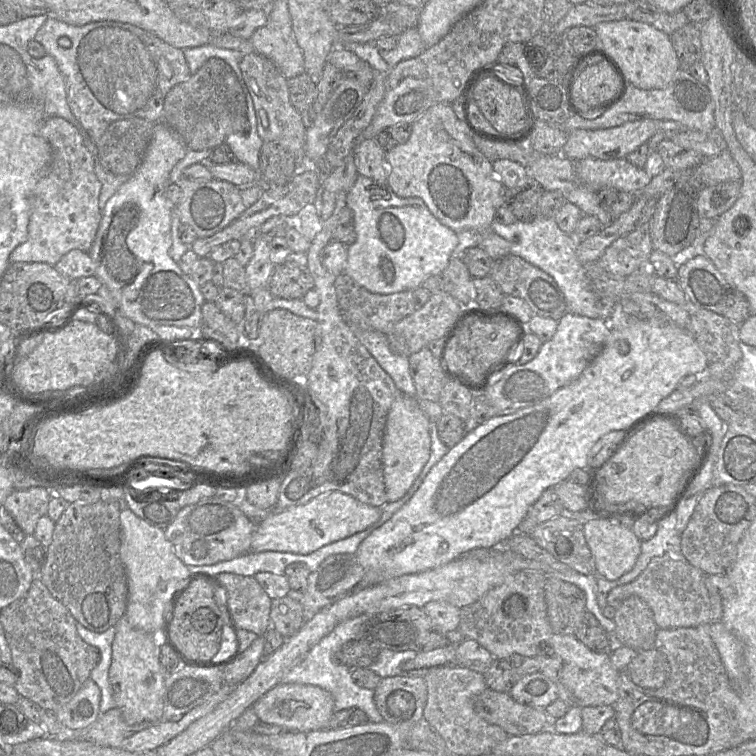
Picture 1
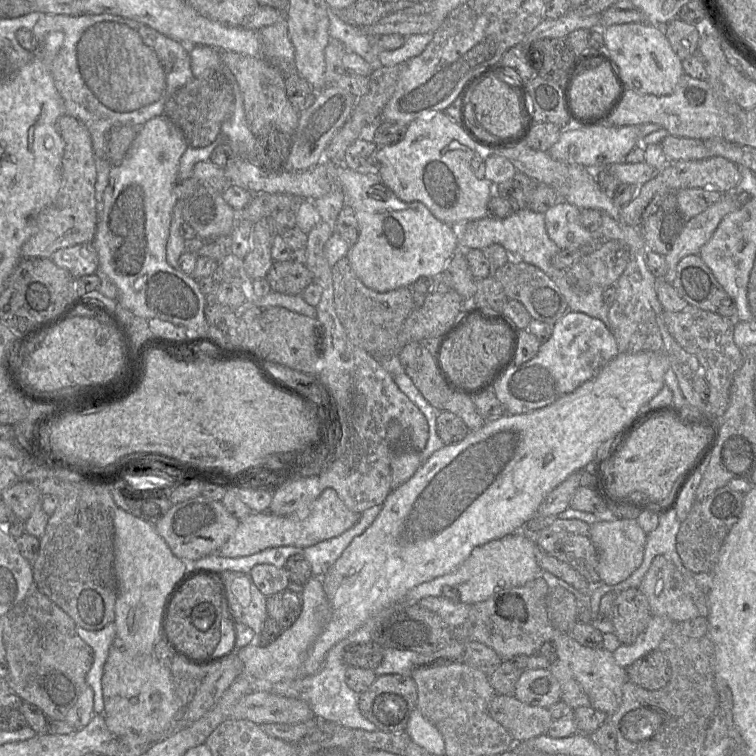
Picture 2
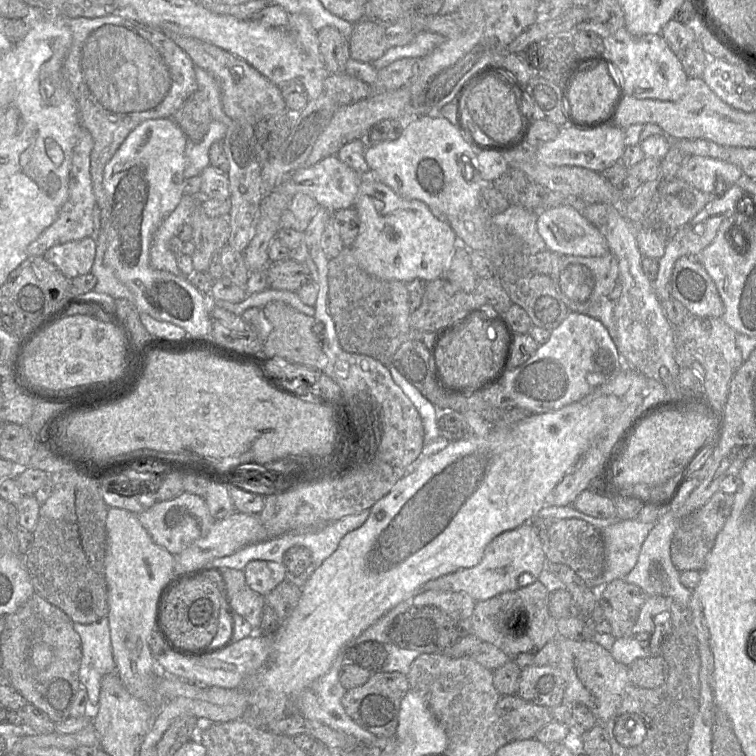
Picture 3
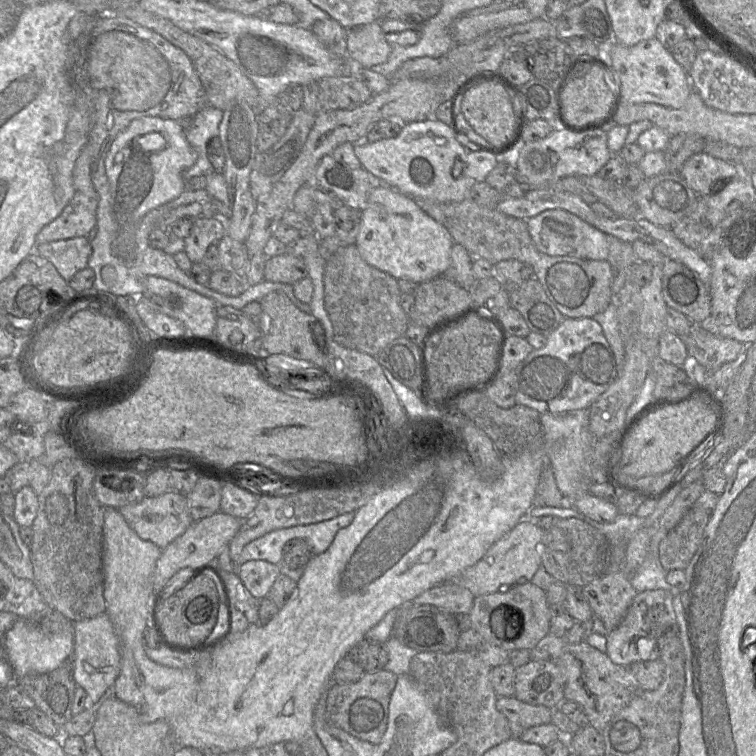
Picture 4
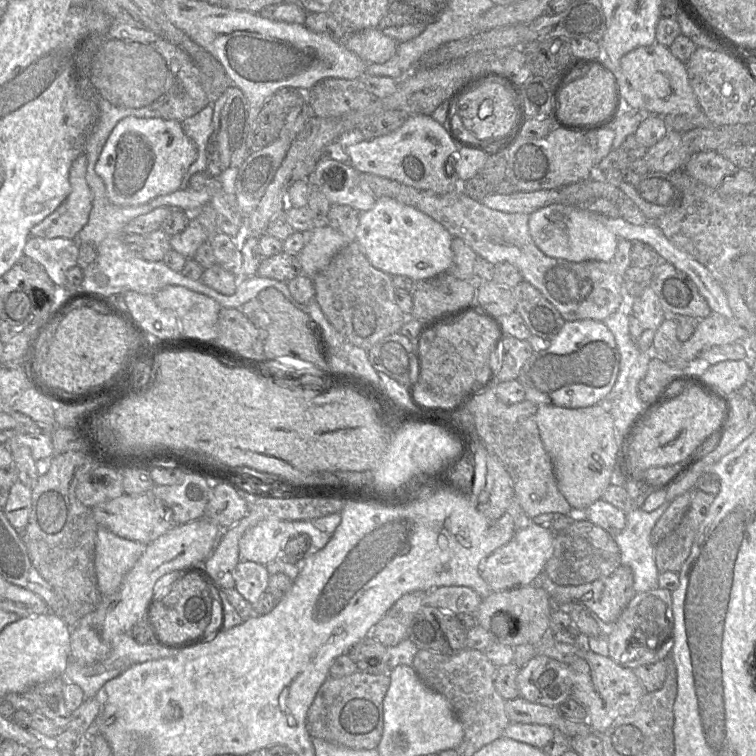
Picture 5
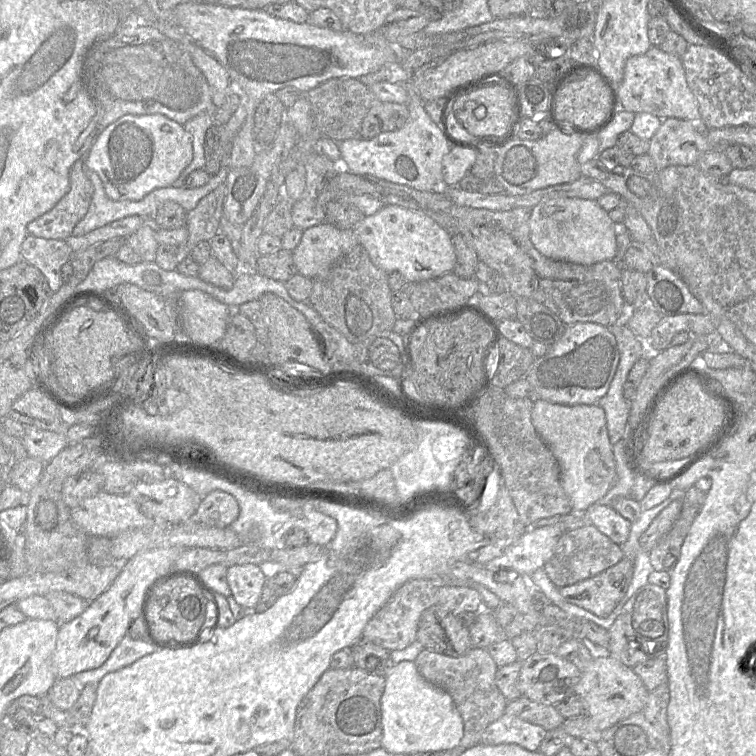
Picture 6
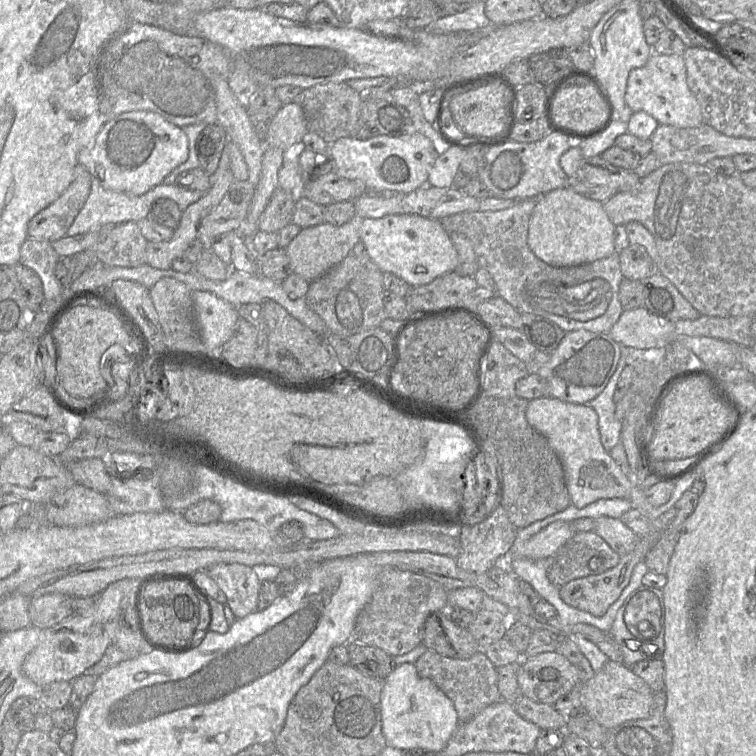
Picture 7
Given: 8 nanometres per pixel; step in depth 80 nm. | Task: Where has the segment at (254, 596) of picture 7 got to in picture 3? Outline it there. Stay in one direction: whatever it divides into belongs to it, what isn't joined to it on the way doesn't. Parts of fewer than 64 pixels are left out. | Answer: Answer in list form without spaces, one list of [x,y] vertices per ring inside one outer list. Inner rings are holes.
[[[250,561],[243,572],[249,587],[263,597],[286,579],[283,563],[273,561]]]

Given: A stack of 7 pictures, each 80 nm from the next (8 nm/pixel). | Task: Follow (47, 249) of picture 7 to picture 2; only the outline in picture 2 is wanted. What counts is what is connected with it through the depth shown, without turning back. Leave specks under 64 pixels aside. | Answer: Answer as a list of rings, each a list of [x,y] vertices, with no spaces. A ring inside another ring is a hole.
[[[90,242],[59,249],[51,255],[50,259],[74,278],[93,275],[98,269],[97,252]]]

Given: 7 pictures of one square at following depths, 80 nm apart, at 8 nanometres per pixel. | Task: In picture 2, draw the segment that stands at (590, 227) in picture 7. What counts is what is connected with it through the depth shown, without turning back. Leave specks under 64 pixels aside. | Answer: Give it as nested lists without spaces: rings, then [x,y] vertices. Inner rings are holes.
[[[564,200],[544,214],[547,233],[560,250],[576,250],[595,240],[596,235],[581,224],[580,215],[578,207]]]

